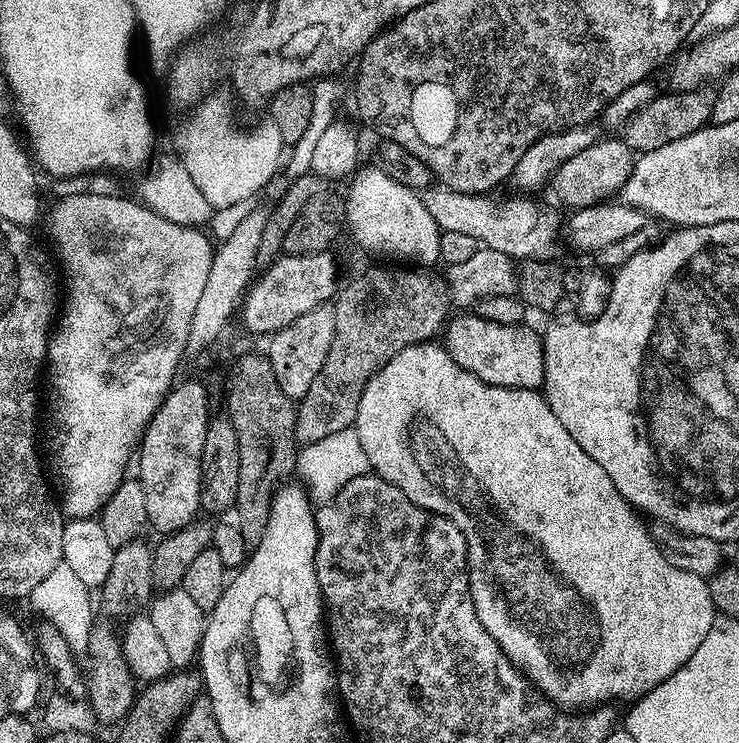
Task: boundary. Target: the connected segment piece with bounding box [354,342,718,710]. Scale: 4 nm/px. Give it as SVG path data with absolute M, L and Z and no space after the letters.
M443 343L415 344L406 350L402 350L402 354L394 354L394 358L390 358L390 362L386 362L386 366L382 366L382 370L378 374L374 374L374 378L370 378L370 382L358 402L354 427L358 438L362 441L362 450L366 450L369 469L375 475L381 476L382 479L394 486L398 486L398 490L402 490L402 494L406 494L406 498L410 498L410 502L414 502L414 506L422 506L422 510L430 510L434 514L445 516L450 522L454 522L454 526L458 526L458 530L462 530L468 547L470 594L474 602L474 610L478 614L478 622L482 622L482 626L486 626L486 634L490 634L490 638L494 638L494 642L498 642L498 646L506 654L506 658L510 658L510 662L528 679L529 684L538 689L557 708L561 710L591 710L597 706L608 706L616 702L612 700L635 702L650 690L654 690L654 686L666 682L666 678L673 676L691 658L694 650L698 650L698 646L702 646L702 638L706 638L706 634L710 634L710 626L715 622L718 613L710 598L707 579L698 574L690 574L690 570L682 570L665 558L664 551L657 546L656 539L652 537L649 525L643 524L645 521L642 519L641 513L633 508L626 498L622 498L622 494L618 494L618 486L614 486L614 482L610 482L610 474L606 474L606 470L602 470L602 466L598 466L598 462L594 462L594 458L590 458L590 454L586 454L586 450L582 450L582 446L578 446L578 442L574 442L574 438L570 438L566 426L562 426L562 422L558 422L554 410L550 410L550 406L545 402L539 391L490 386L474 374L462 370L462 366L458 366L458 362L454 362L454 358L450 358L448 349L444 347Z

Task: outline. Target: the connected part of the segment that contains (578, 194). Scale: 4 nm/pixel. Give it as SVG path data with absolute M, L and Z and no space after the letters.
M597 139L596 143L578 150L574 158L566 158L552 175L550 189L568 207L568 210L585 208L611 201L630 178L634 163L634 153L624 145L623 139Z

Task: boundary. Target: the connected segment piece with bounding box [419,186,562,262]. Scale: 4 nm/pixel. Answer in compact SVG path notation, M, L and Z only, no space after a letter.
M429 186L419 197L441 232L458 230L461 234L470 234L483 247L498 250L498 254L506 254L516 262L547 257L562 228L562 220L556 217L554 209L543 208L526 198L520 198L524 200L517 204L491 204L487 195L471 196L443 186Z

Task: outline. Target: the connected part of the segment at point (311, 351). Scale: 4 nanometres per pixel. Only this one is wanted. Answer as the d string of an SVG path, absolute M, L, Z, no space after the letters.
M328 302L319 304L310 310L310 314L302 314L302 318L294 318L290 326L271 333L266 355L274 370L274 378L278 378L278 386L282 386L282 394L286 394L286 398L298 402L310 390L314 378L318 378L318 370L322 370L322 362L326 362L326 354L330 354L333 338L334 310Z

